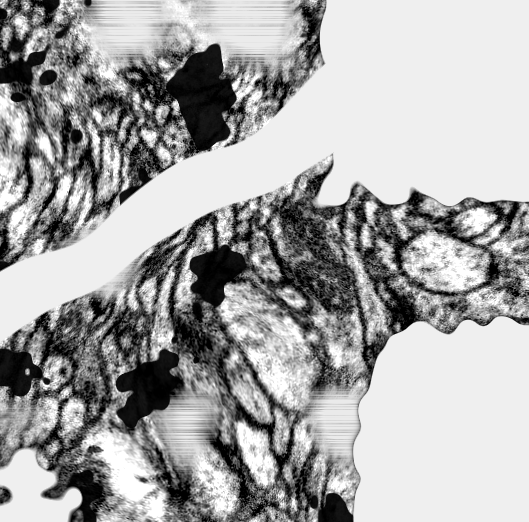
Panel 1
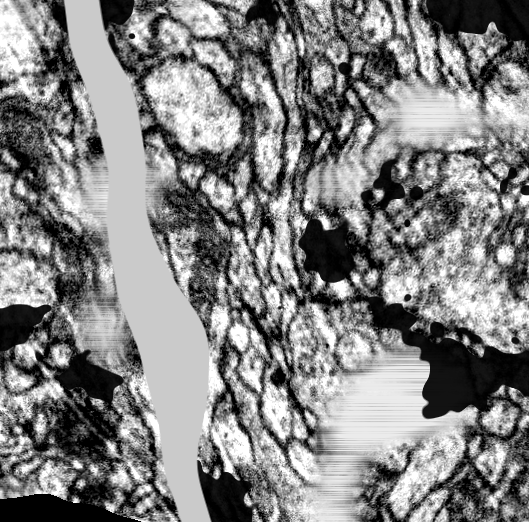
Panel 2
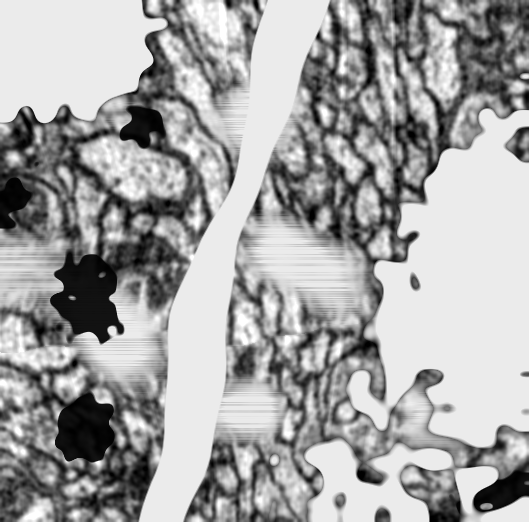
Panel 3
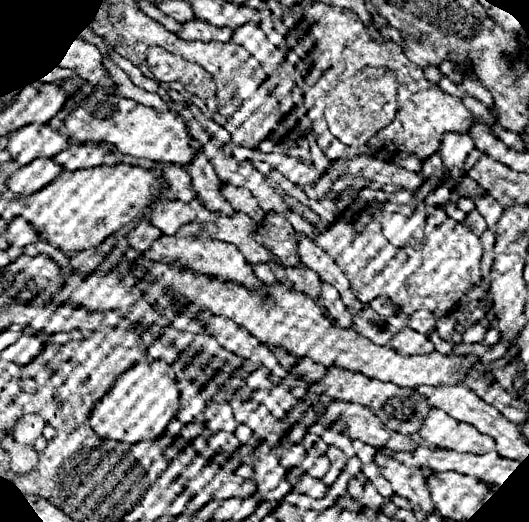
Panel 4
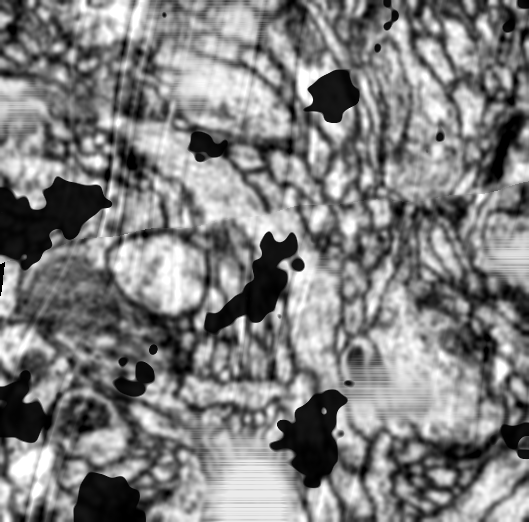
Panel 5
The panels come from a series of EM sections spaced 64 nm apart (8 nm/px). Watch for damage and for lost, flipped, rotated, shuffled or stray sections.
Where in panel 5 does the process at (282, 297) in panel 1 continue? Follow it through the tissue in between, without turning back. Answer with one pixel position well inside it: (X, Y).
(247, 157)

